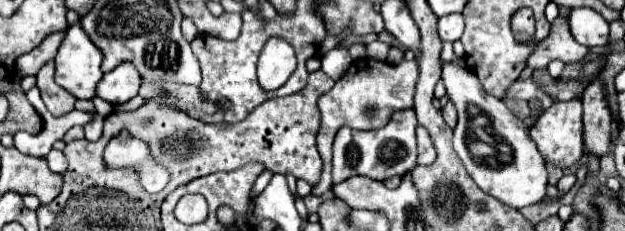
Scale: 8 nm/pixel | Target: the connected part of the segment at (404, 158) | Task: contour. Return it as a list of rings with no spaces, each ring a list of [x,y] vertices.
[[[395,111],[393,119],[377,131],[357,131],[351,127],[341,127],[333,141],[333,183],[341,183],[353,175],[367,175],[377,181],[385,181],[393,175],[405,175],[417,165],[415,147],[415,111]]]

